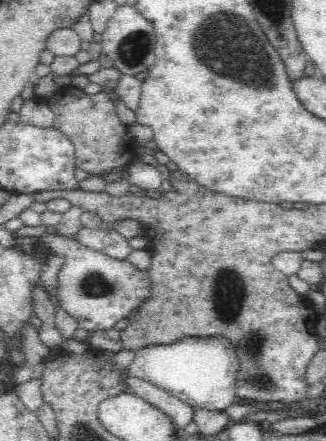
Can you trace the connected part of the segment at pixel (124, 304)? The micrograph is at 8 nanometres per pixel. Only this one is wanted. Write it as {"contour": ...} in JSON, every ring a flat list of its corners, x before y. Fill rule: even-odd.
{"contour":[[52,230,38,238,38,244,50,250,52,256,66,256,66,264,58,272,60,306,78,320,78,326,86,332,110,330,116,322,126,320,136,308,144,306,152,294,152,280,146,270,138,270,128,260,116,260,104,252,76,244,66,236]]}

